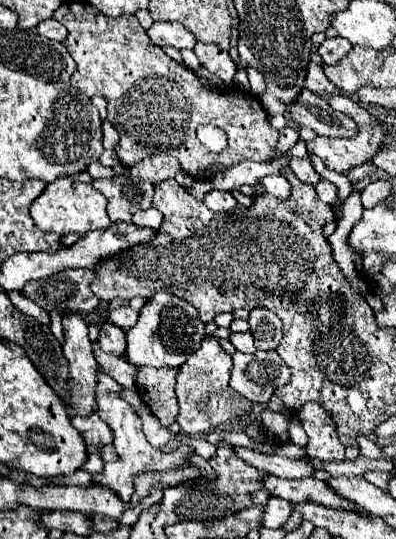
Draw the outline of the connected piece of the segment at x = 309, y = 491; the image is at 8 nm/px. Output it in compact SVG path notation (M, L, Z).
M266 475L266 481L262 481L264 491L270 495L282 497L290 503L302 503L302 501L316 501L320 505L330 505L334 509L350 509L350 511L364 511L358 505L346 501L344 497L336 495L324 481L318 481L314 477L304 479L282 479L276 475Z

